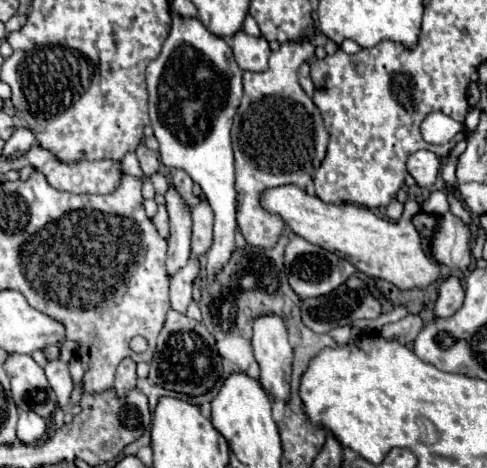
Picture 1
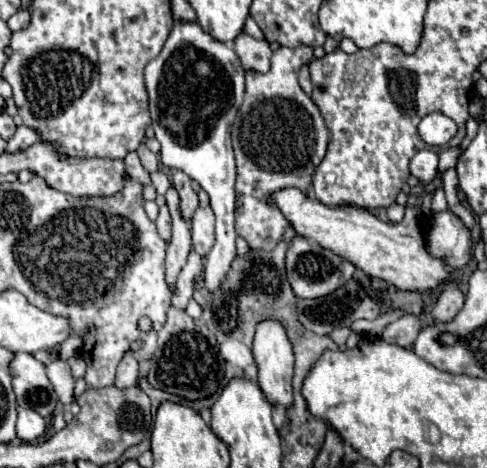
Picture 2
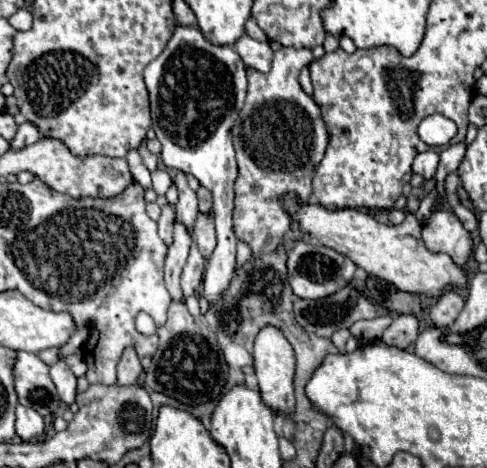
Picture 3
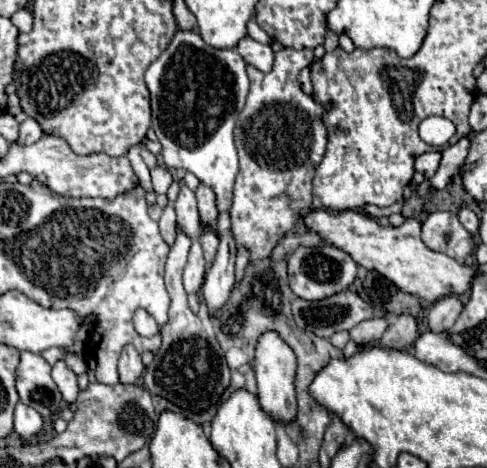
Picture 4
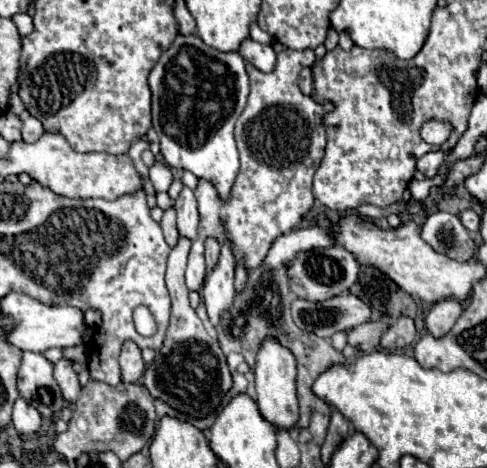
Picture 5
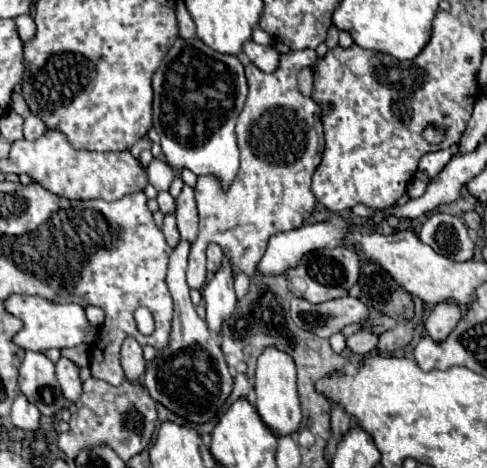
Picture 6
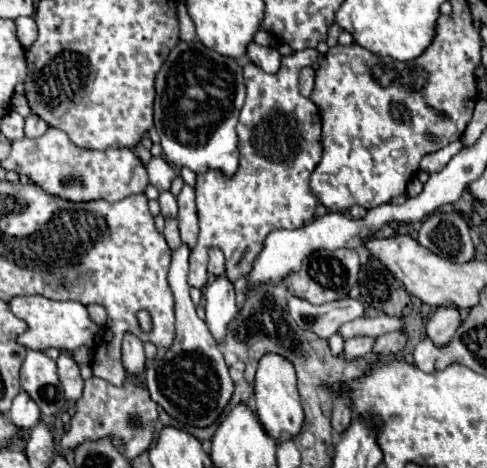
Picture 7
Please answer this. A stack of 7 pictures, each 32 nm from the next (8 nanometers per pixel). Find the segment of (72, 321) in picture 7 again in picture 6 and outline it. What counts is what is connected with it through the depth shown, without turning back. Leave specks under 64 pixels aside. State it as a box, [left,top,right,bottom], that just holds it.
[4,294,96,352]

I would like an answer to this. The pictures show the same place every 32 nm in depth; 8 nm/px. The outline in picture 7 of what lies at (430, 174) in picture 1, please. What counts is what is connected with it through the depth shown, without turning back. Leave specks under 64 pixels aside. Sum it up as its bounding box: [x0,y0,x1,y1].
[420,140,462,174]

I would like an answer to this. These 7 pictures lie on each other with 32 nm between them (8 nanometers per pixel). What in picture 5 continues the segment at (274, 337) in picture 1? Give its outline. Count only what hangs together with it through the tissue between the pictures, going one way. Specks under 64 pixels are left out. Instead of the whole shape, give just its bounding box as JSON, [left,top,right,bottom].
[256,336,298,428]

